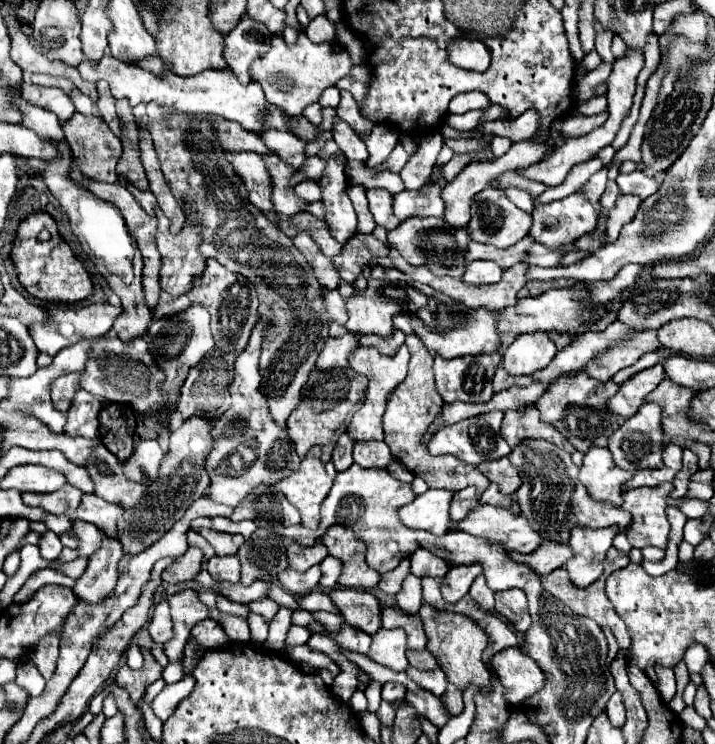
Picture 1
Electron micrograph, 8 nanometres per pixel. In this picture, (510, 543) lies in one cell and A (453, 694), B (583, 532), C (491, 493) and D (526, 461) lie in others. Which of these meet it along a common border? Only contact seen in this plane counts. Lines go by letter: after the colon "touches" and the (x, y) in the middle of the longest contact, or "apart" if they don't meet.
A: apart
B: apart
C: touches (501, 506)
D: touches (531, 524)

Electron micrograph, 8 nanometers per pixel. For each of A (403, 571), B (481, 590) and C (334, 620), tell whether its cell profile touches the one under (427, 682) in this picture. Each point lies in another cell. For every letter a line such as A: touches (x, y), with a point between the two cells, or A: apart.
A: apart
B: apart
C: apart

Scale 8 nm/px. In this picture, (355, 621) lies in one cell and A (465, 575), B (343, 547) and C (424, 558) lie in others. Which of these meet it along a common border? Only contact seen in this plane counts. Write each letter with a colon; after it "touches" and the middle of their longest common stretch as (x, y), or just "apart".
A: apart
B: touches (353, 587)
C: apart

